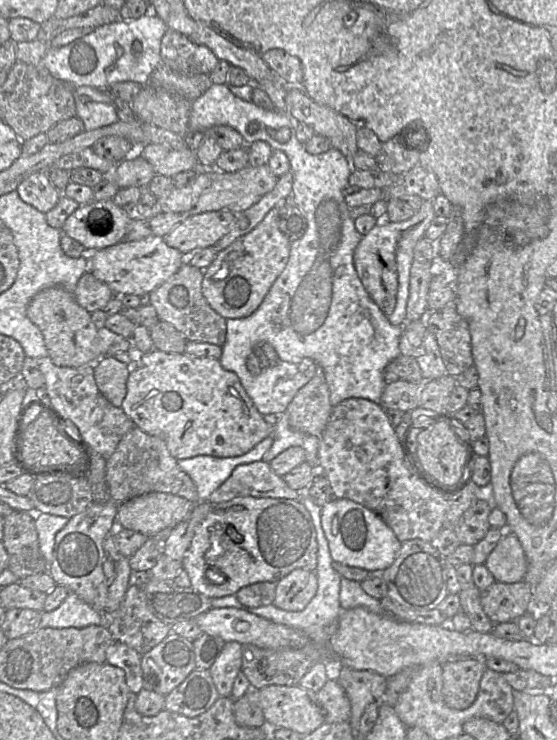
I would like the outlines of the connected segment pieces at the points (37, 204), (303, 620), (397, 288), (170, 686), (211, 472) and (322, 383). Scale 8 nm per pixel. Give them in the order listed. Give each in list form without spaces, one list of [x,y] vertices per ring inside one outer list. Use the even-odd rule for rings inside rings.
[[[39,171],[24,179],[16,192],[27,204],[46,214],[53,209],[63,193],[57,190],[49,179],[49,173]]]
[[[299,492],[299,501],[305,506],[310,513],[313,524],[316,530],[316,537],[318,543],[318,557],[316,566],[316,576],[318,580],[318,590],[316,595],[312,598],[309,604],[301,611],[285,611],[277,608],[273,604],[262,607],[246,607],[241,604],[236,595],[228,595],[224,597],[211,598],[210,603],[214,608],[233,607],[237,609],[246,610],[252,614],[260,616],[271,622],[285,625],[297,630],[300,630],[308,635],[310,641],[316,647],[324,650],[325,661],[331,666],[337,666],[337,660],[329,646],[329,641],[332,635],[336,632],[339,622],[339,617],[342,613],[340,606],[340,583],[342,576],[334,569],[334,561],[330,555],[328,541],[324,534],[321,525],[321,507],[317,506],[307,495],[307,492]]]
[[[434,200],[424,201],[409,220],[398,223],[378,222],[370,232],[362,236],[354,250],[353,262],[360,281],[392,325],[403,326],[406,321],[414,248],[425,236],[426,230],[435,218]]]
[[[171,632],[141,657],[143,688],[167,695],[196,669],[191,640]]]
[[[269,436],[241,456],[215,457],[199,455],[188,459],[179,459],[177,462],[179,467],[195,483],[198,502],[205,502],[230,477],[238,465],[261,461],[272,443],[273,437]]]
[[[318,370],[317,374],[299,389],[284,413],[294,430],[320,436],[332,408],[328,384],[322,370]]]

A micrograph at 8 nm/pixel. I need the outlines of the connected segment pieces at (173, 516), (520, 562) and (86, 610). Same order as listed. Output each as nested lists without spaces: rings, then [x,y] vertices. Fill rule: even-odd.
[[[150,492],[119,504],[116,525],[153,537],[186,519],[195,505],[174,494]]]
[[[504,531],[484,564],[496,582],[516,583],[524,580],[528,561],[518,538]]]
[[[70,593],[59,607],[42,612],[40,628],[83,628],[90,625],[105,625],[105,616]]]

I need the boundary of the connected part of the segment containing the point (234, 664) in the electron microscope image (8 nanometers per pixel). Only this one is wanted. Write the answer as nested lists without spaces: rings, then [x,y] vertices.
[[[236,641],[226,642],[208,669],[220,697],[231,697],[234,681],[242,668],[242,647]]]

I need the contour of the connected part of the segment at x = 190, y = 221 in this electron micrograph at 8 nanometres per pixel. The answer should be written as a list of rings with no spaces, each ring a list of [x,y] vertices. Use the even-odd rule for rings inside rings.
[[[223,210],[193,215],[164,236],[164,241],[188,257],[195,251],[215,246],[235,219],[236,214]]]

